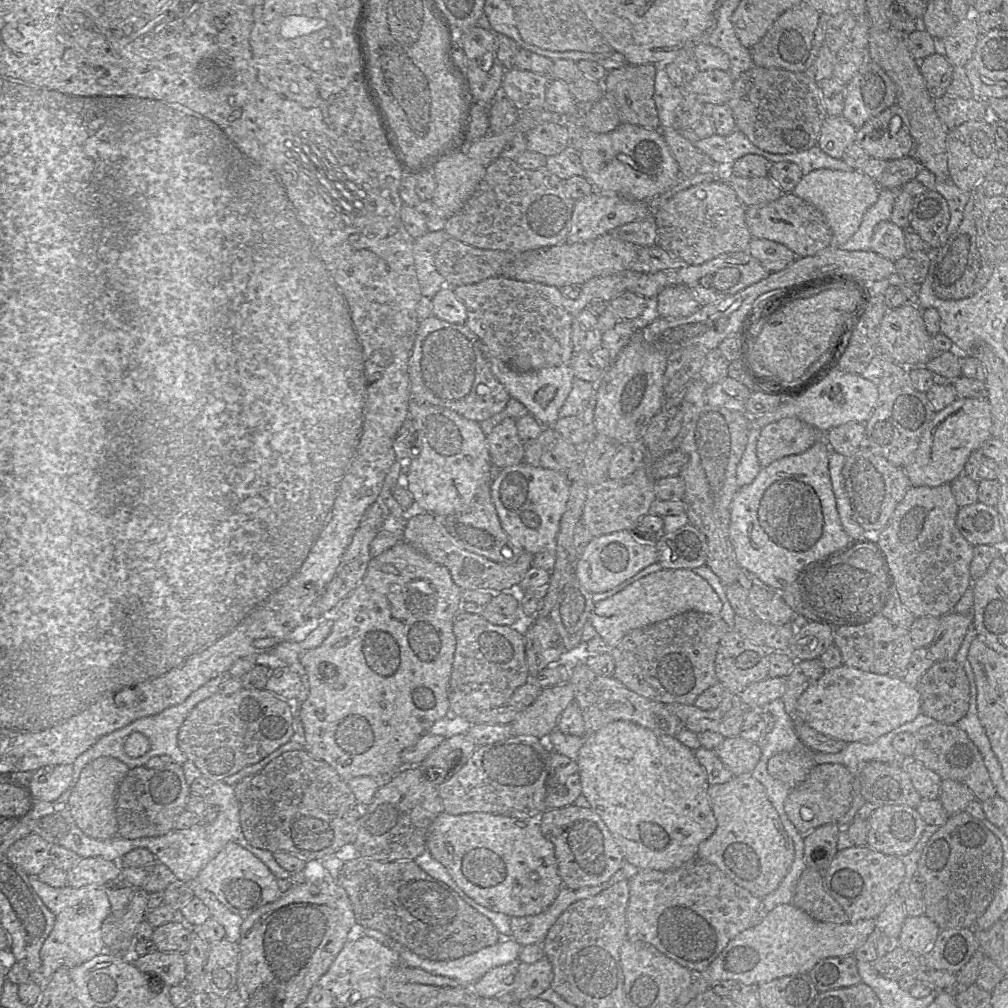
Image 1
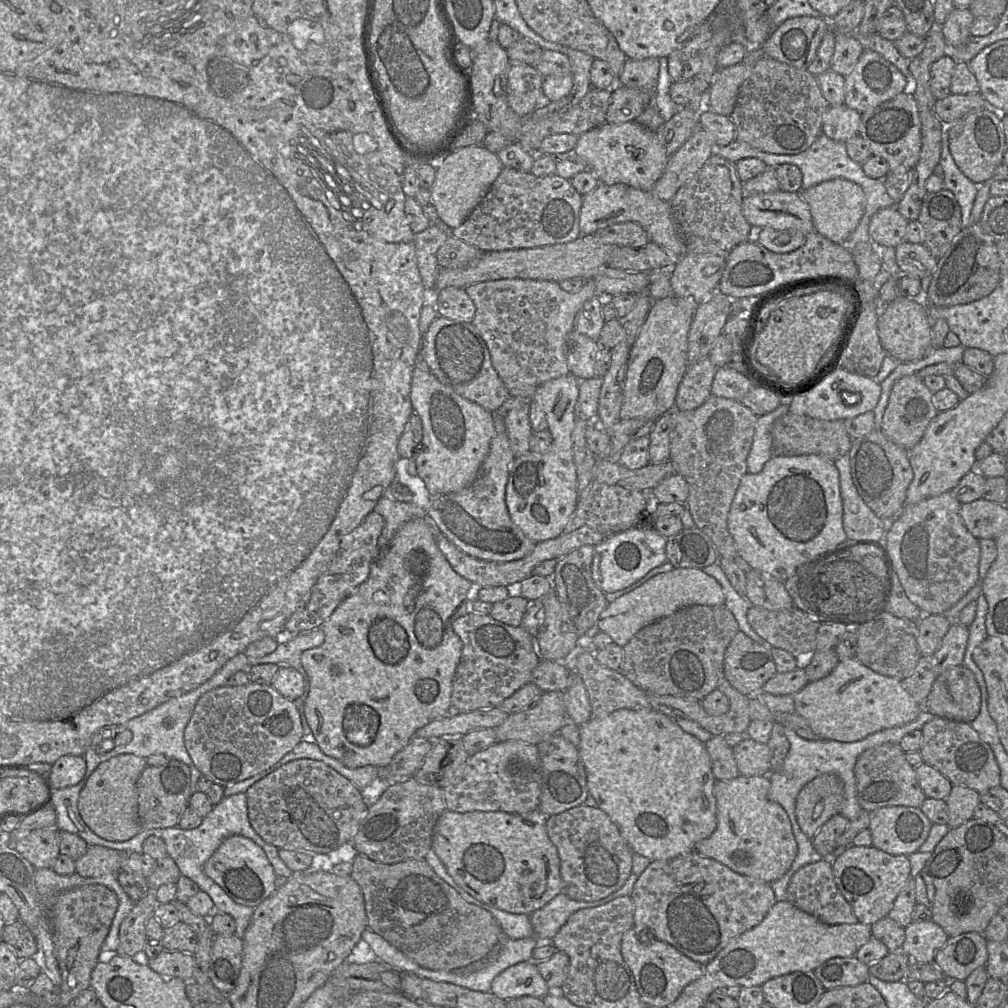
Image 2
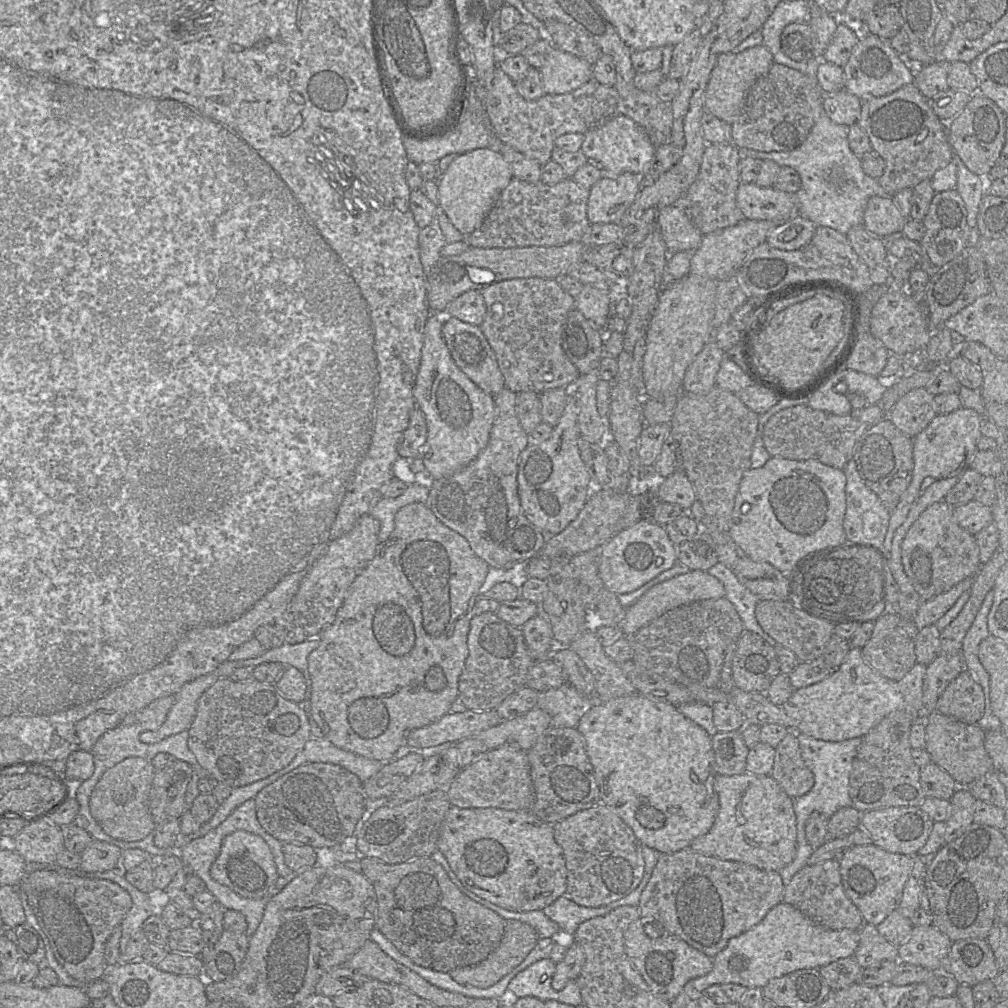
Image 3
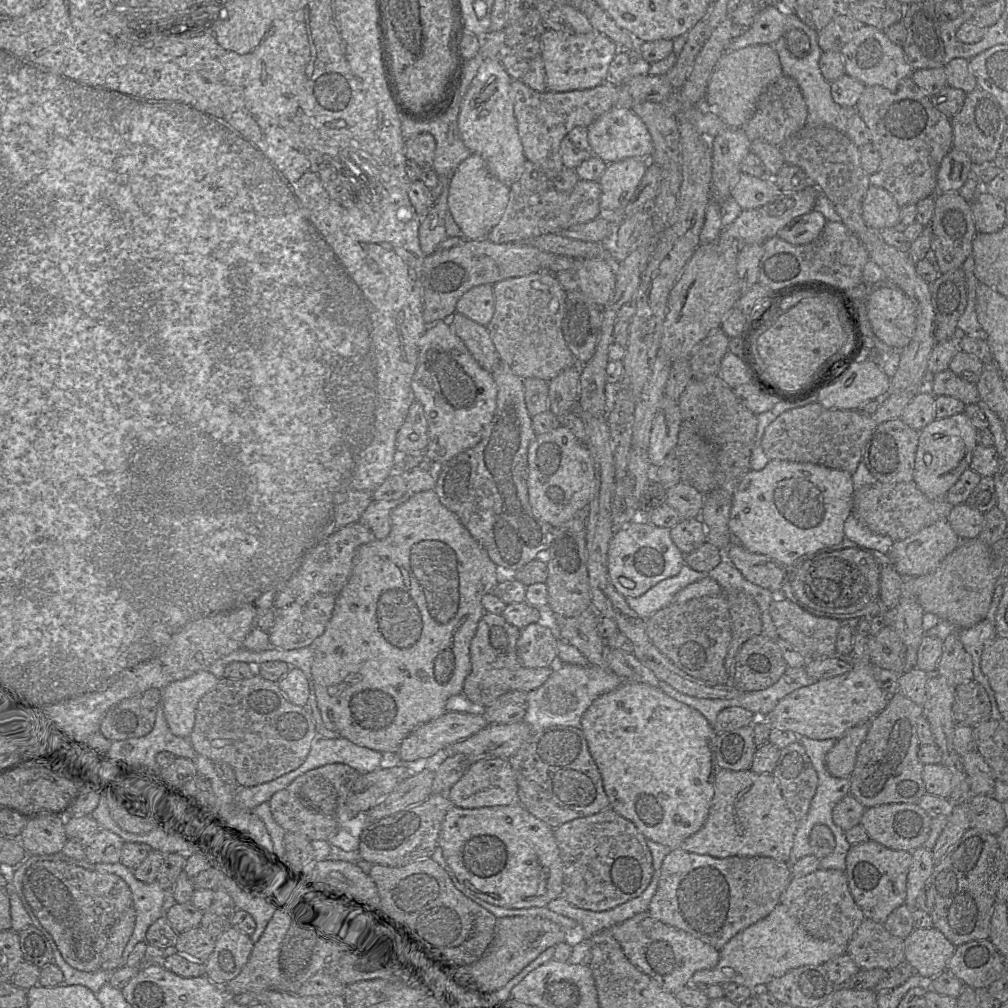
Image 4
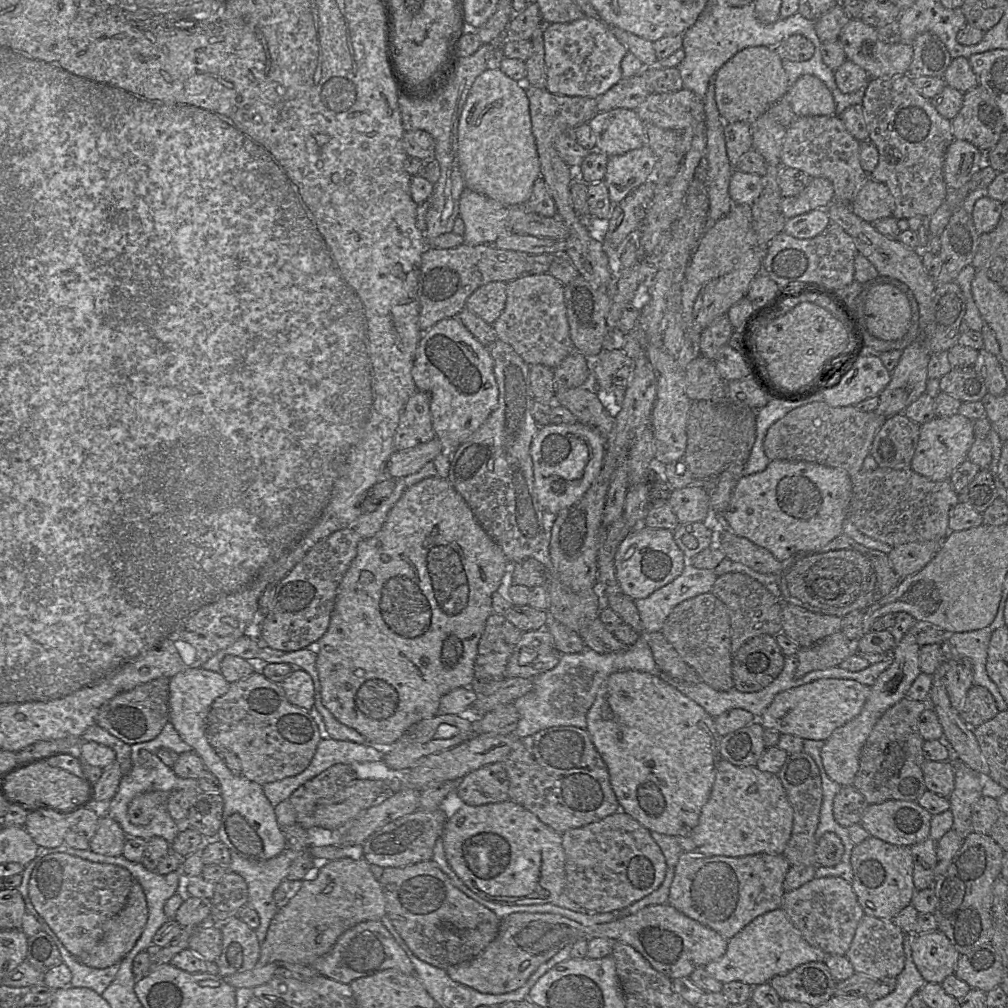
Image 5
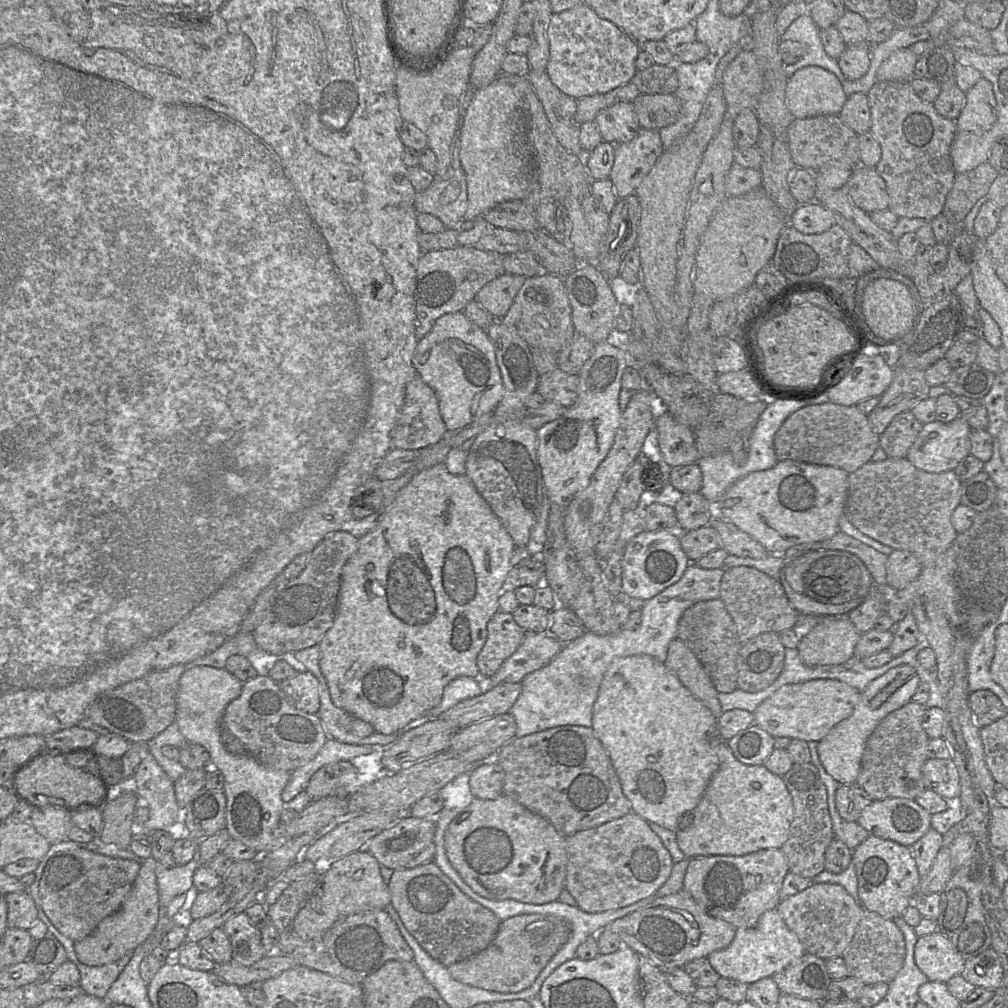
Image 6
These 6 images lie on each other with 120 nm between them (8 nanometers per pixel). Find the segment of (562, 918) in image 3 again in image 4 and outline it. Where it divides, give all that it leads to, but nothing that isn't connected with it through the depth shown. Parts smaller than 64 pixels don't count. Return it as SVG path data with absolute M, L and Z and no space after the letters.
M654 871L652 880L645 891L638 897L606 911L591 911L572 905L564 896L552 900L546 907L552 911L575 920L583 938L610 929L639 913L648 911L660 880L660 871Z

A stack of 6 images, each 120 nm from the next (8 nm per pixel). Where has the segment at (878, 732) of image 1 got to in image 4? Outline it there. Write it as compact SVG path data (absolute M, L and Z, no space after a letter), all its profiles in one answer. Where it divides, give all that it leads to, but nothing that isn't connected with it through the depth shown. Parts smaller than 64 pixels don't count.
M855 631L851 651L851 670L842 675L825 680L819 680L809 686L804 686L793 691L778 702L767 718L758 719L767 719L768 724L772 728L789 730L798 736L806 736L814 740L838 740L850 728L863 722L870 721L886 707L890 697L888 697L879 687L873 676L873 664L869 659L867 650L868 637L869 636L865 636L864 634L860 634L859 632Z

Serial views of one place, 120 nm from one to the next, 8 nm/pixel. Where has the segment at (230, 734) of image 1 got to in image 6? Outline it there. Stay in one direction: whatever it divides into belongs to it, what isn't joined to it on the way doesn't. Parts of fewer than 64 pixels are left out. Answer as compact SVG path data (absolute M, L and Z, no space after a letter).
M257 675L245 681L241 693L225 708L222 727L229 730L249 754L268 769L292 772L311 761L328 738L317 714L290 705L278 682Z

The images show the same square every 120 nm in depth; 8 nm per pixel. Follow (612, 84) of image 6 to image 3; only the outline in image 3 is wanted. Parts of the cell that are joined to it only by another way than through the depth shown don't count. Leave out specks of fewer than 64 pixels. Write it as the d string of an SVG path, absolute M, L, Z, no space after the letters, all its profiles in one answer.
M555 48L541 69L545 94L567 94L593 79L594 66L568 52Z

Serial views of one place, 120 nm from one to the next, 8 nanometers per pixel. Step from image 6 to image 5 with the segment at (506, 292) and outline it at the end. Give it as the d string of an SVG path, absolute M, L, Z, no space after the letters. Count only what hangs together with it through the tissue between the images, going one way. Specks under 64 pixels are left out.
M495 281L477 288L466 300L465 308L488 324L501 315L506 303L507 283Z

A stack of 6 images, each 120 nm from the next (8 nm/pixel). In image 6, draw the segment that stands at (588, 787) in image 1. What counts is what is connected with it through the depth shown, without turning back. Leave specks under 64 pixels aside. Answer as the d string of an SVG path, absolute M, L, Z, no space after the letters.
M648 655L621 657L612 662L604 674L597 699L593 705L592 729L611 758L623 792L631 802L632 812L648 822L656 823L674 831L681 826L683 817L699 804L710 779L719 768L718 745L721 741L725 741L719 735L717 718L712 712L682 684L677 675L666 667L664 663Z

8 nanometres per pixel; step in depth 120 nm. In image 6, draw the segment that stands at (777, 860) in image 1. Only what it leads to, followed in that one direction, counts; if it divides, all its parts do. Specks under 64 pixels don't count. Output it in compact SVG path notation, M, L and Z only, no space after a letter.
M721 741L718 745L718 759L719 768L716 773L710 779L710 782L699 802L699 804L690 812L688 812L682 819L681 826L676 830L676 841L680 850L685 854L688 859L697 856L743 856L749 853L753 853L762 849L776 848L780 849L786 842L789 836L789 829L791 822L793 821L794 809L792 803L792 797L783 781L781 776L773 774L764 765L746 765L741 763L732 753L727 741Z

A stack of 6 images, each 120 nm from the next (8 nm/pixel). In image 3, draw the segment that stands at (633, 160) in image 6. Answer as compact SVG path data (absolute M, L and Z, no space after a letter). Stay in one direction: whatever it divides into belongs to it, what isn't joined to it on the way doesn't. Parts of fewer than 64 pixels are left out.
M630 172L605 174L590 189L587 204L590 224L620 223L644 183L644 176Z

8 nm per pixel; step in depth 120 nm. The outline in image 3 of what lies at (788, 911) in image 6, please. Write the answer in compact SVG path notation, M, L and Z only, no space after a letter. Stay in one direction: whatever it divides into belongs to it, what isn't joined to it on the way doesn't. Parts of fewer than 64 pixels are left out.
M830 859L815 865L805 865L786 884L783 902L833 930L860 930L865 923L860 911L845 893L837 859Z

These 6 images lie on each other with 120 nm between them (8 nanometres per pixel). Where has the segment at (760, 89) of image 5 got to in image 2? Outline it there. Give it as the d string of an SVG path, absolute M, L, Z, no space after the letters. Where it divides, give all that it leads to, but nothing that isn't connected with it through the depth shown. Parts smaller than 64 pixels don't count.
M747 49L744 59L726 68L718 68L707 92L707 109L714 113L730 116L738 91L751 74L757 61L764 56L762 49Z

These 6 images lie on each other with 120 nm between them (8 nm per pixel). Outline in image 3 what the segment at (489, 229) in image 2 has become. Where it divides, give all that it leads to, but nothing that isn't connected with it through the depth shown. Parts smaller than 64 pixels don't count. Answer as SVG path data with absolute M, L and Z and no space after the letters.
M513 177L482 225L465 238L476 248L559 246L579 242L591 225L587 217L590 190L565 178L554 185L528 183Z

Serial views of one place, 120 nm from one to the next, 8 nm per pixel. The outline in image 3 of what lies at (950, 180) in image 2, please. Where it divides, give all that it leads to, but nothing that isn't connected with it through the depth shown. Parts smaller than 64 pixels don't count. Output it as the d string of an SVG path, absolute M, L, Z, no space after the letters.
M953 156L957 167L957 182L955 190L962 198L967 212L967 224L976 227L977 213L980 202L986 192L986 181L983 177L970 172L958 157Z

